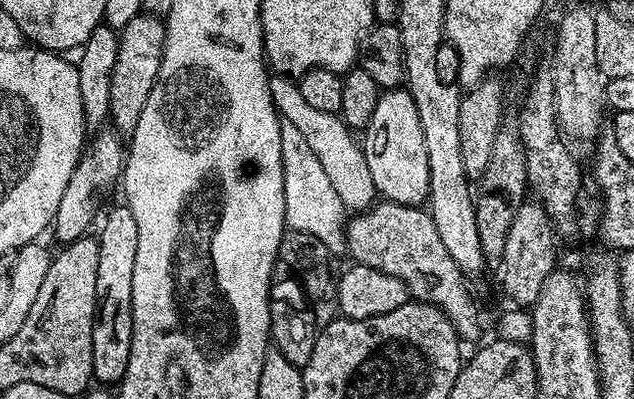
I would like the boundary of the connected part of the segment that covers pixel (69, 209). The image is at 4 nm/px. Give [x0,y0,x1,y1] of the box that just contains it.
[51,131,127,246]

